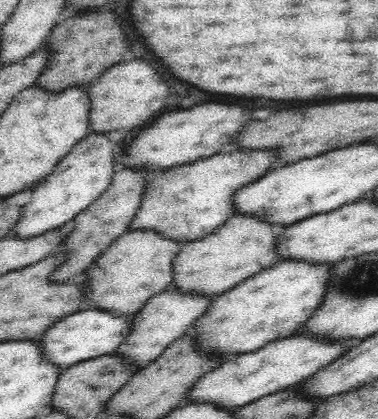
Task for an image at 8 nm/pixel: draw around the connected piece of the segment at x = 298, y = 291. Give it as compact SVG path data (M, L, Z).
M285 259L274 263L271 267L252 275L236 287L214 297L209 311L193 325L191 333L195 342L205 352L215 352L222 357L233 357L237 354L258 350L266 343L293 335L301 325L305 325L311 315L321 307L326 292L330 287L331 264L327 262L309 262L303 259Z

